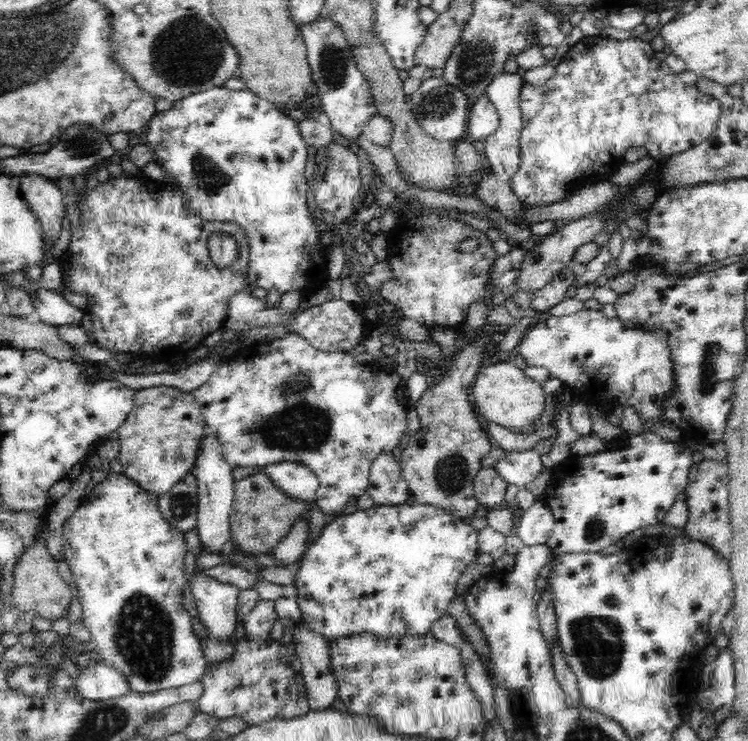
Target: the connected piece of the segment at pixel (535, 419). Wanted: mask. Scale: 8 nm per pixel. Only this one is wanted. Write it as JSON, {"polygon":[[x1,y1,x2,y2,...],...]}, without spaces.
{"polygon":[[499,361,482,369,472,386,472,398,476,404,475,410,484,422,500,424,516,433,529,425,538,424,546,406,546,393,542,385,529,379,522,369,510,361]]}

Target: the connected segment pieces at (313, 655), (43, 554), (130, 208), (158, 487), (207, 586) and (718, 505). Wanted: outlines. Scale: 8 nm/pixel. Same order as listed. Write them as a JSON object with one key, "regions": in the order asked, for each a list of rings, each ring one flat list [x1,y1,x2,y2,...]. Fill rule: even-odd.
{"regions":[[[300,622,295,624,292,644,303,665,301,676,309,710,330,708,337,699,337,684,330,671,328,641]],[[44,540,26,546,26,551,13,572,15,582,10,595,17,611,32,613,35,618,40,617,50,621,68,613,69,606,72,606,70,604,72,588,62,579,56,563,57,561,46,549]],[[125,173,120,177,110,176,108,182,100,184,97,188,86,188,84,192,79,192,74,188,74,182,68,178,57,179,58,186,63,190,64,207,66,218,70,221,70,246,66,248,66,252,61,259,61,267,63,270,63,279,59,290,80,292,88,296,88,310,94,316,93,336,96,338,97,346,108,350,115,350,118,353,136,354,137,358,152,359,155,363,165,363,176,356,189,356,190,350,202,345,203,340,214,331,223,330,225,321,228,317,228,300,242,290,248,289,248,279,246,278,246,270,250,264,250,240,246,236,244,228,238,227,234,222,211,222,210,220,201,220,194,215,189,208,189,202,185,199,185,195,181,192,179,186,167,184,162,180,152,180,146,176,127,176],[210,234,232,234,239,243,239,258,232,263,230,268,218,268,212,263,208,251,208,238]],[[151,386,135,390,134,408,122,427,118,428,122,474,131,478,147,492,168,492,196,463,200,440,206,426,201,404,193,391,184,392,171,386]],[[196,566,197,574,191,580,191,592,196,599,199,621,208,631,210,639,220,642,226,642,226,640,232,642,232,640,235,640,234,630,236,630,236,624,240,619,236,614,236,606,241,590,232,584,218,582,209,576,204,576,203,570,204,568,197,568]],[[702,460,693,463,685,488,689,510,684,534,692,540,698,540,711,546,723,557,732,552,732,527,729,517,729,468,722,460]]]}

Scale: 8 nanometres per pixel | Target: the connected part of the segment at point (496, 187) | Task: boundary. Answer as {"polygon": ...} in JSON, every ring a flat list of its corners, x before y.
{"polygon":[[504,71,500,74,486,90,487,97,494,103,497,112,499,113,498,128,485,139,484,154,488,158,490,164,490,174,484,177,479,175,474,179,476,186,476,196,485,205,488,205,492,210,498,211,506,217,509,223,526,227,530,225,523,224,521,220,521,203,517,195,513,192,512,177,517,172,517,166,520,165,520,138,521,128,523,127,523,118,520,108,520,93,525,80,522,72,510,73]]}

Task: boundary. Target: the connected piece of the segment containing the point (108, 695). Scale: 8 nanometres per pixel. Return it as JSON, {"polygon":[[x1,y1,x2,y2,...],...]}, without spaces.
{"polygon":[[94,661,73,680,73,685,81,699,93,701,118,698,130,692,128,680,122,672]]}

